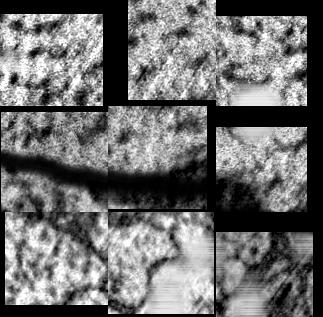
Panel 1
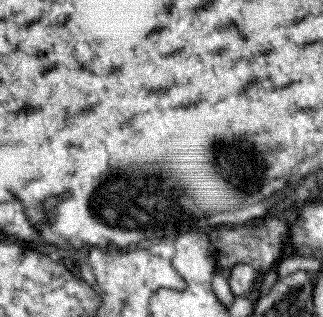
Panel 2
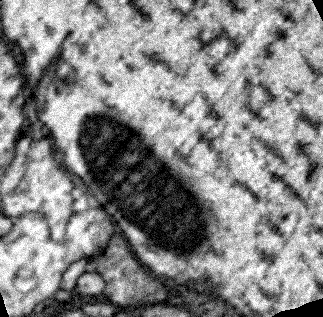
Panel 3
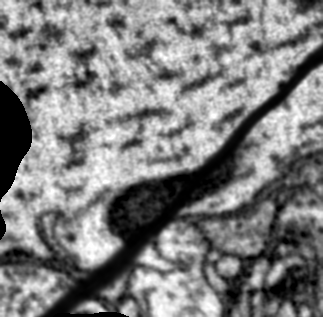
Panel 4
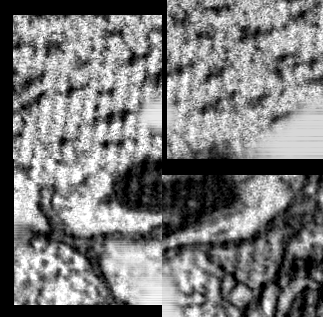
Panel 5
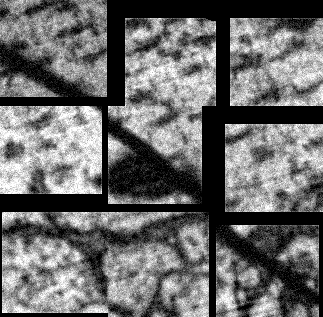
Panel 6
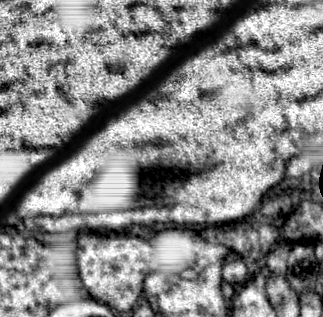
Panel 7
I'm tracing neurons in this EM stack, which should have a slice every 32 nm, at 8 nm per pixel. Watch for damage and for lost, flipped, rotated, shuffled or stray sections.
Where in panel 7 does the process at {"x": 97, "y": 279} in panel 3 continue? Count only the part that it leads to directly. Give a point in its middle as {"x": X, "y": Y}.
{"x": 234, "y": 273}

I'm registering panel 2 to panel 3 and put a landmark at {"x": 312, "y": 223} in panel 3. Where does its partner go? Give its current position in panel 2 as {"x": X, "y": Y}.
{"x": 287, "y": 53}

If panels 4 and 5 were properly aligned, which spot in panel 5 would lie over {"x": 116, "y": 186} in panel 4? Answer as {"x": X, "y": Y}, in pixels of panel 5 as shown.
{"x": 117, "y": 160}

